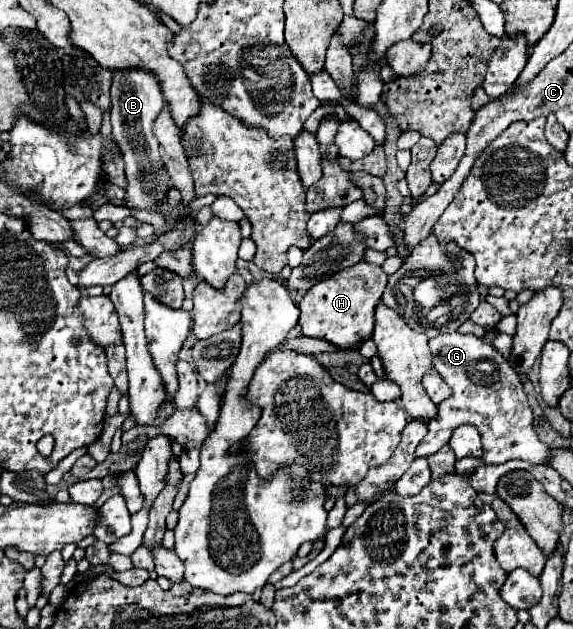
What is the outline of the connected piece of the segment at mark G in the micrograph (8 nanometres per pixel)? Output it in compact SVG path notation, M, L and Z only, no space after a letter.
M456 331L440 333L430 339L430 351L434 369L452 389L452 397L438 405L438 417L428 421L428 435L416 447L414 457L434 455L448 444L456 427L470 424L482 435L486 465L506 463L510 455L516 455L516 459L528 463L550 465L550 449L542 445L534 431L532 411L526 401L526 393L522 391L522 381L510 363L494 349L494 345L488 345L474 335L462 335Z

